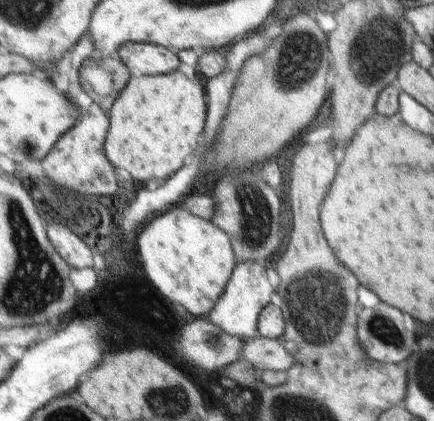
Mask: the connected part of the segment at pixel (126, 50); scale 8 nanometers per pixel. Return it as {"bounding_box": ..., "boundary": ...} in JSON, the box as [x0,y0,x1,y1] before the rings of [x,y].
{"bounding_box":[117,42,180,76],"boundary":[[[129,42],[118,47],[117,54],[133,76],[161,75],[177,70],[180,57],[171,48],[149,42]]]}

